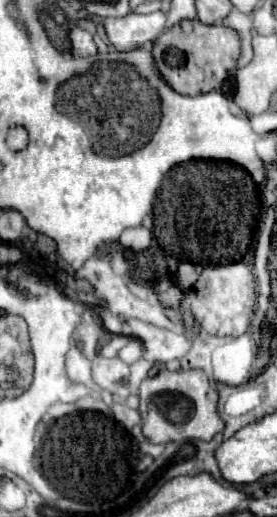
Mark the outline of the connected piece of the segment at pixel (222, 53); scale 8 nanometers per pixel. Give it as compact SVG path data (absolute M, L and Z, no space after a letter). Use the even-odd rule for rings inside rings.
M183 20L161 34L153 46L155 64L165 76L165 82L187 96L205 94L223 86L229 72L237 66L241 56L241 40L233 28L221 24L201 24L199 20ZM191 24L191 30L189 30Z

